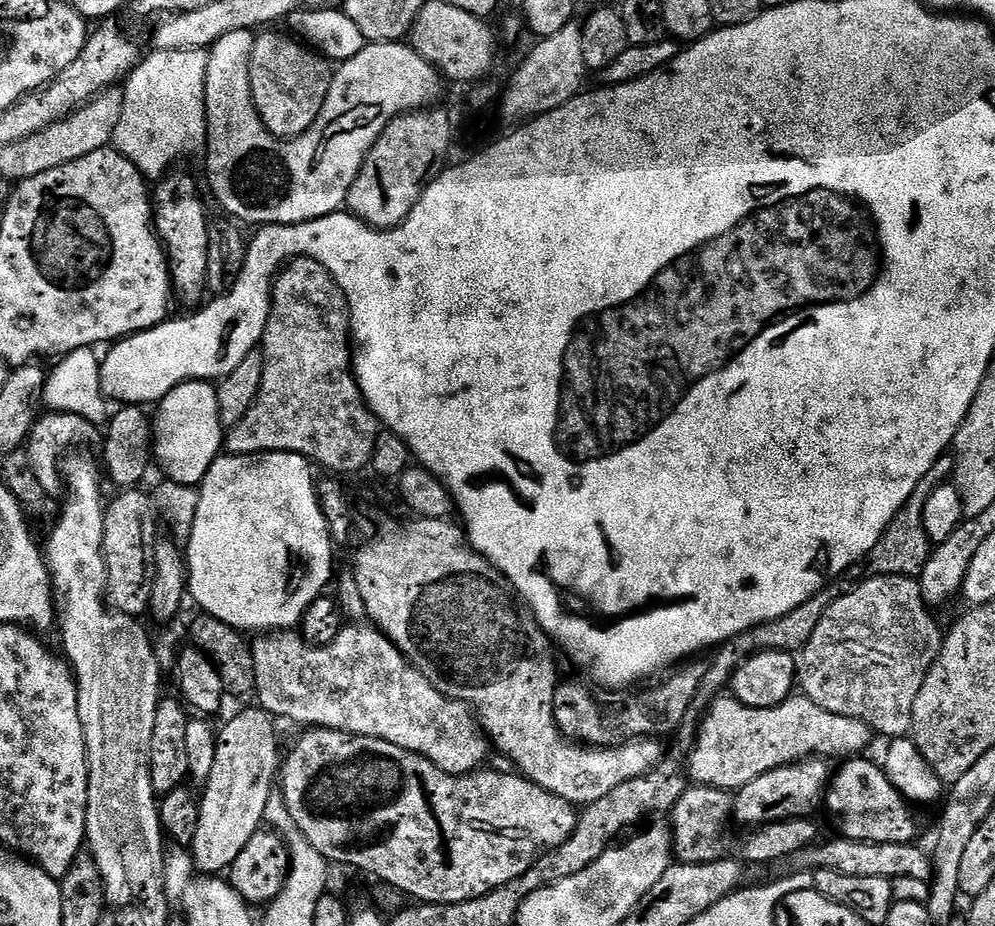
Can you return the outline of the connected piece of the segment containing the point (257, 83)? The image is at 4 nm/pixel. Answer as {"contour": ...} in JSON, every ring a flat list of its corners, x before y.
{"contour":[[264,30,256,36,250,54,248,81,252,104,268,133,289,141,310,130,318,118,332,85,334,68,319,52,305,46,299,39,272,31,276,30]]}

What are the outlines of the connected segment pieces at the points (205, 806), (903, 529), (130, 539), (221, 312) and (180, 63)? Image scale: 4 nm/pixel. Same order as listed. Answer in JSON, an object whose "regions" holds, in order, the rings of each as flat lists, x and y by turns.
{"regions":[[[259,706,244,708,237,716,232,716,224,724,224,729,217,731,217,754,214,757,214,768,207,781,202,784,200,796,200,817,198,818,198,834,194,834,194,842,190,845,190,853,196,870,200,874,206,872,227,873,245,849,246,844,265,823,266,806,274,794,274,785,282,767,282,748,276,741,276,724,269,713]],[[948,454,940,456,938,462,934,462,934,466,930,466,930,470,926,470,926,478,922,478,922,482,918,482,918,486,914,486,914,494,910,494,910,498,906,498,902,510,898,510,898,514,894,514,890,526,886,526,886,530,882,534,882,538,878,538,874,550,870,550,870,554,864,557,862,568,865,568,868,576,919,577,926,562,931,558,934,547,928,541,922,512,926,510,926,502,930,499,930,494,934,494,934,490,938,490,938,486,949,483,955,470,956,461]],[[140,488,121,491,104,509,104,557,108,571,106,599,115,611,141,617,147,613,153,588,156,506]],[[250,250,228,292,209,299,199,310,189,311,189,316,169,318,145,332,115,341,100,362,100,385,105,397,112,402,117,400,120,406,156,406,170,390,188,380,216,382,234,371,261,343,266,297,281,266,277,260,252,260]],[[152,50,128,73,123,85,124,105,112,144,145,178,159,178,175,160,201,151,208,135,206,114,206,66,208,54,198,50]]]}

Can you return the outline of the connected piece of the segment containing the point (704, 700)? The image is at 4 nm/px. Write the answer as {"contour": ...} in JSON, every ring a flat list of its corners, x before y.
{"contour":[[840,582,827,584,825,588,818,590,818,594,814,594,814,598,810,598,806,602,802,602,802,606,790,610,790,614,782,614,782,618,774,618,770,622,754,626,719,645,714,652,716,657,710,662,707,661,704,677,696,695,696,704,700,706,711,704,731,685,732,674,736,667,756,652,782,650,793,654,799,653,800,649,806,646,806,642,810,642,810,634,814,634,814,630,818,630,818,622,822,622,822,614,826,614,828,607,838,598,842,598,845,591,845,585,840,585]]}

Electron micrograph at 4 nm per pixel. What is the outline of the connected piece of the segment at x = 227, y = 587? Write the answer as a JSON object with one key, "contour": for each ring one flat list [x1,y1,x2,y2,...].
{"contour":[[259,452,253,456,234,456,221,454,204,475,204,481,198,486,198,510,194,514,186,544,186,559,188,561,188,591,190,600,200,607,199,611,206,616,213,616,230,627,243,629,247,616,293,616,299,618,306,614,306,606,314,602,314,598,325,595,328,583,332,580,332,533,328,531,328,523,320,509,320,499,316,497,317,481,312,480,312,468,308,457,293,452]]}

